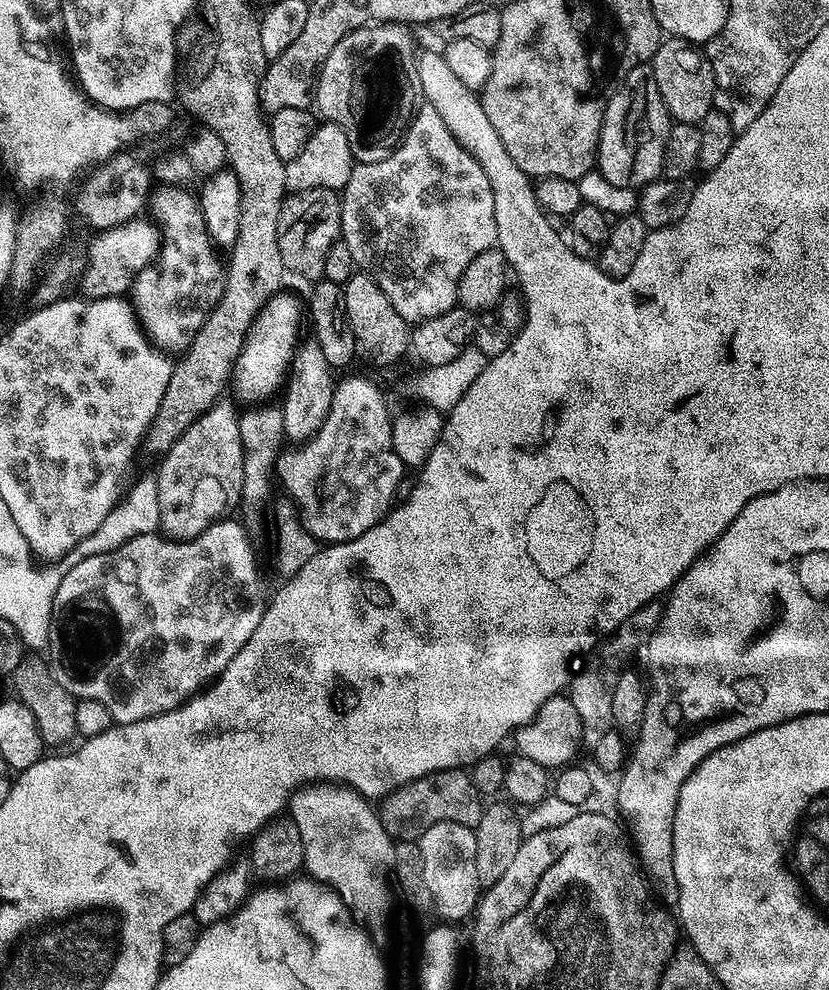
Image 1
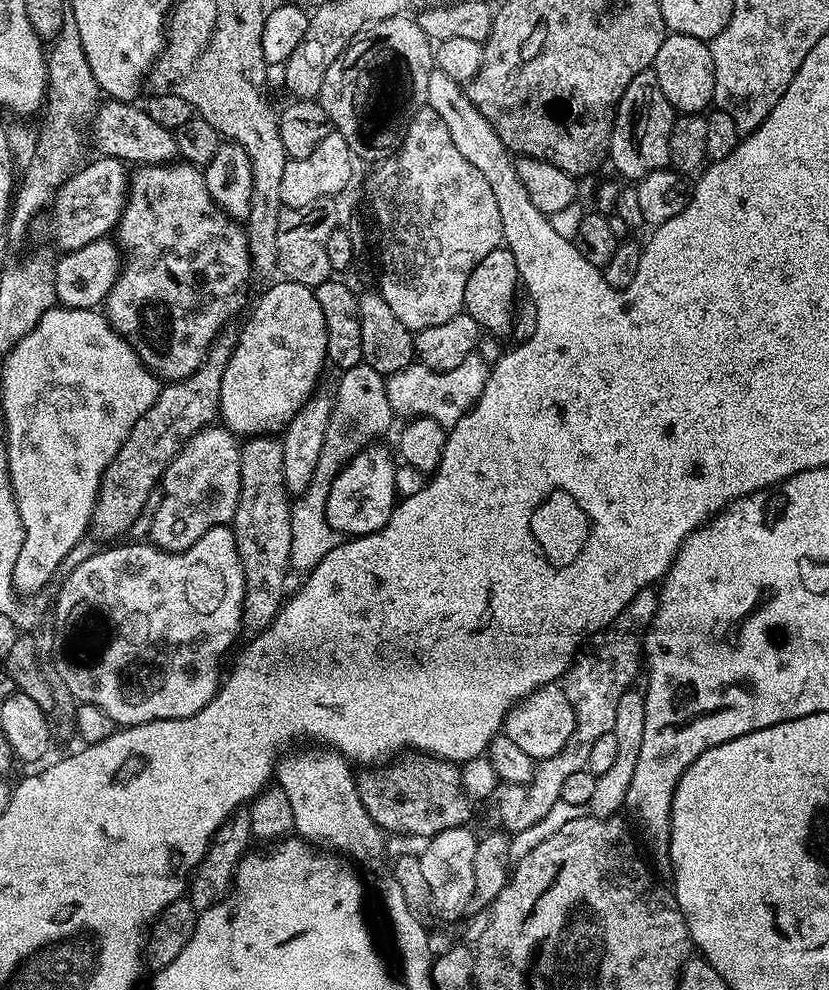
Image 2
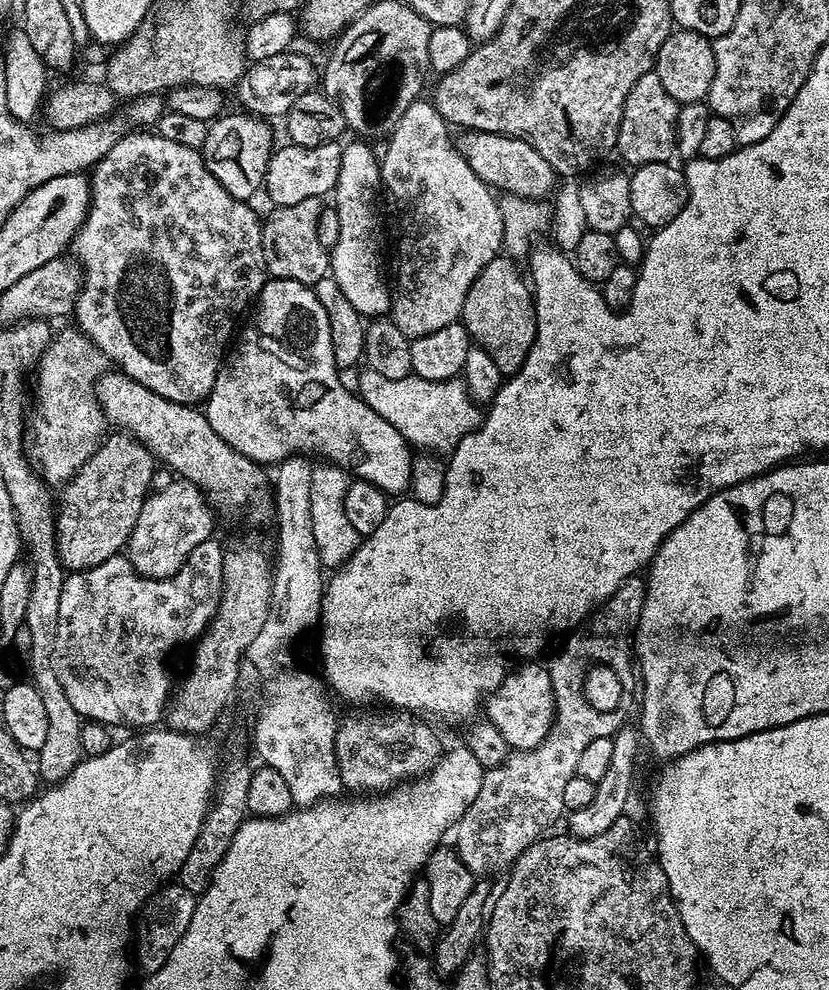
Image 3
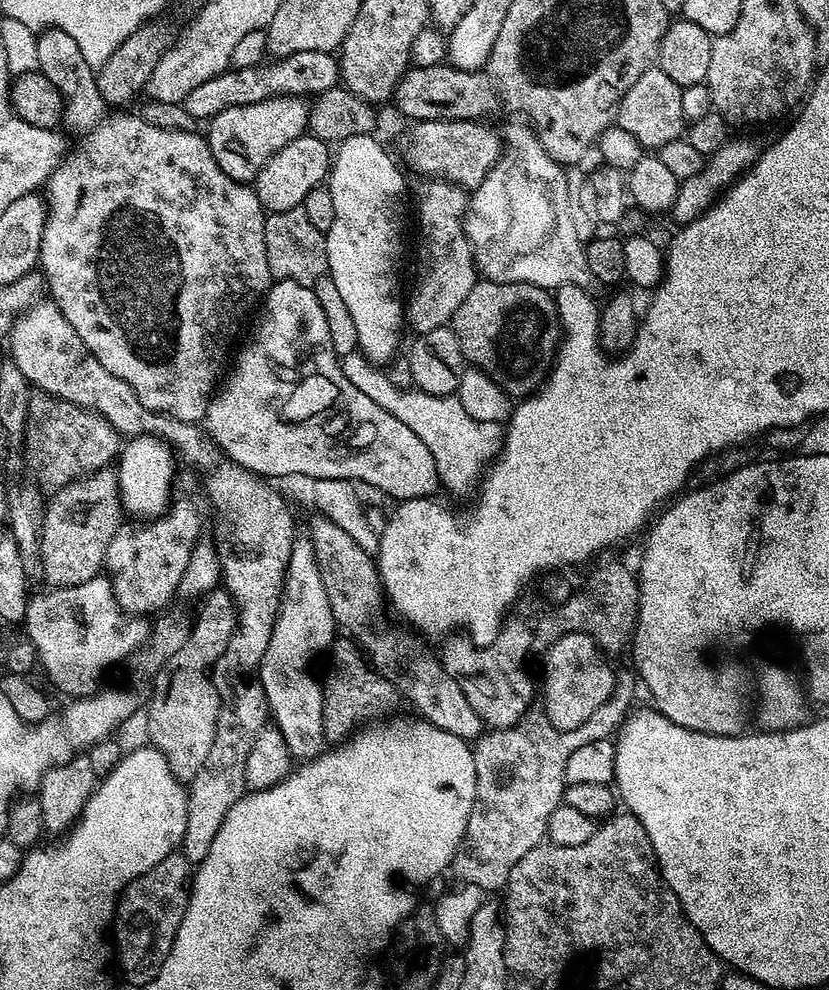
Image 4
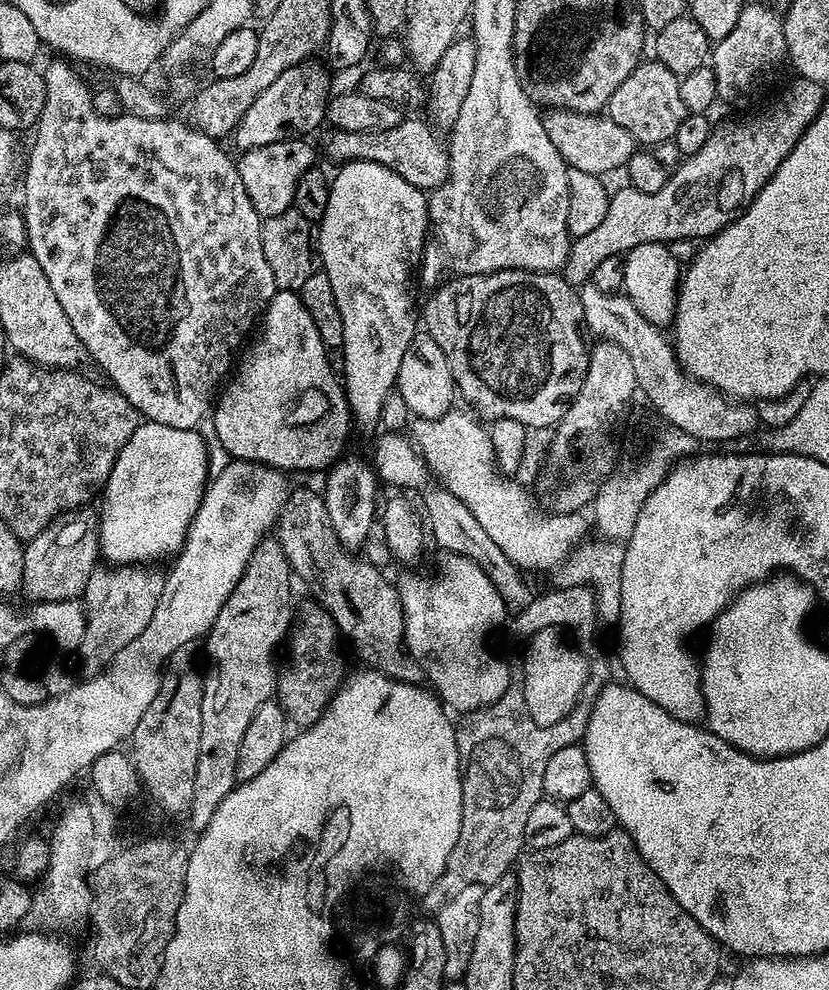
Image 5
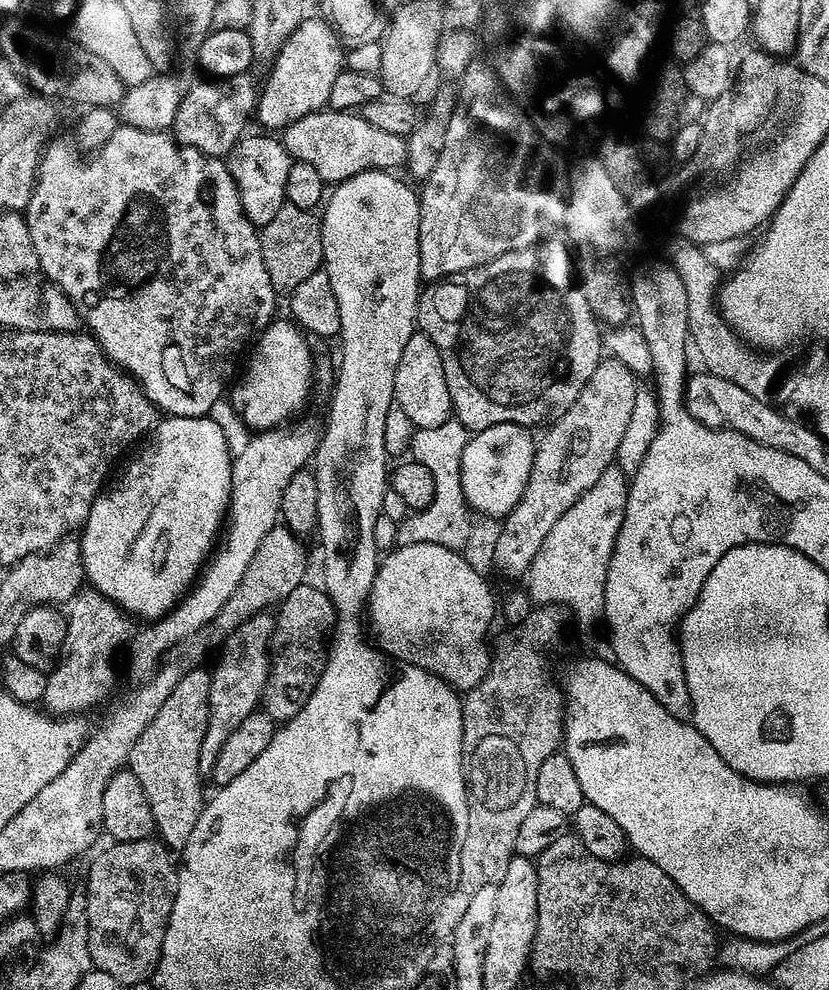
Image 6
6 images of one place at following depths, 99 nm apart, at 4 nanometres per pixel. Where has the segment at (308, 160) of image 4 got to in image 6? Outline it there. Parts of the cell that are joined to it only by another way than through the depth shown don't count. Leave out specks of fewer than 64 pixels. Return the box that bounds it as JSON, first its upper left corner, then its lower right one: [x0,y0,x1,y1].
[226,135,293,229]

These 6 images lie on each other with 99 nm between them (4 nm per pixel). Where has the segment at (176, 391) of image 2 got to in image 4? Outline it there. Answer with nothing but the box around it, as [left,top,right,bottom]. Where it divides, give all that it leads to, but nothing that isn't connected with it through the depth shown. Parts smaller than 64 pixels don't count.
[38,486,122,589]

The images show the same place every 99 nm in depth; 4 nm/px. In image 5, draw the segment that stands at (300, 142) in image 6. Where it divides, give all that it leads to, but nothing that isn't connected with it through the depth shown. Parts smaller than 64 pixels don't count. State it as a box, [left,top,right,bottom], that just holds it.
[328,119,448,190]

